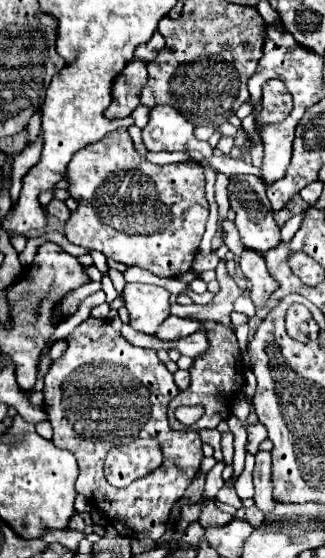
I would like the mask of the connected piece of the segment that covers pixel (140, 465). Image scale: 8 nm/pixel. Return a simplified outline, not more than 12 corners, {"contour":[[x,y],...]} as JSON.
{"contour":[[157,440],[107,454],[105,478],[123,488],[159,468]]}

